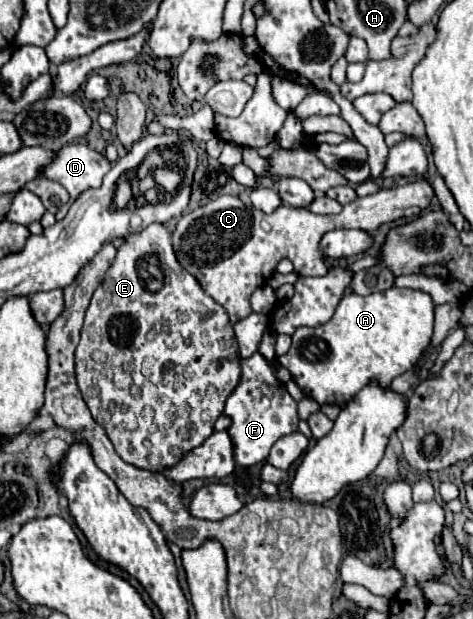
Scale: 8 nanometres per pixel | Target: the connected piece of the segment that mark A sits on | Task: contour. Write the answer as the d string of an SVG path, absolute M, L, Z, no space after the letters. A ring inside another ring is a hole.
M390 287L382 293L370 293L366 297L356 293L346 293L332 319L320 327L300 327L292 335L292 347L286 355L278 357L278 363L292 373L296 385L306 397L312 397L320 405L340 405L344 407L362 387L376 381L382 389L388 389L392 379L410 371L422 351L428 347L434 325L434 301L424 291Z

